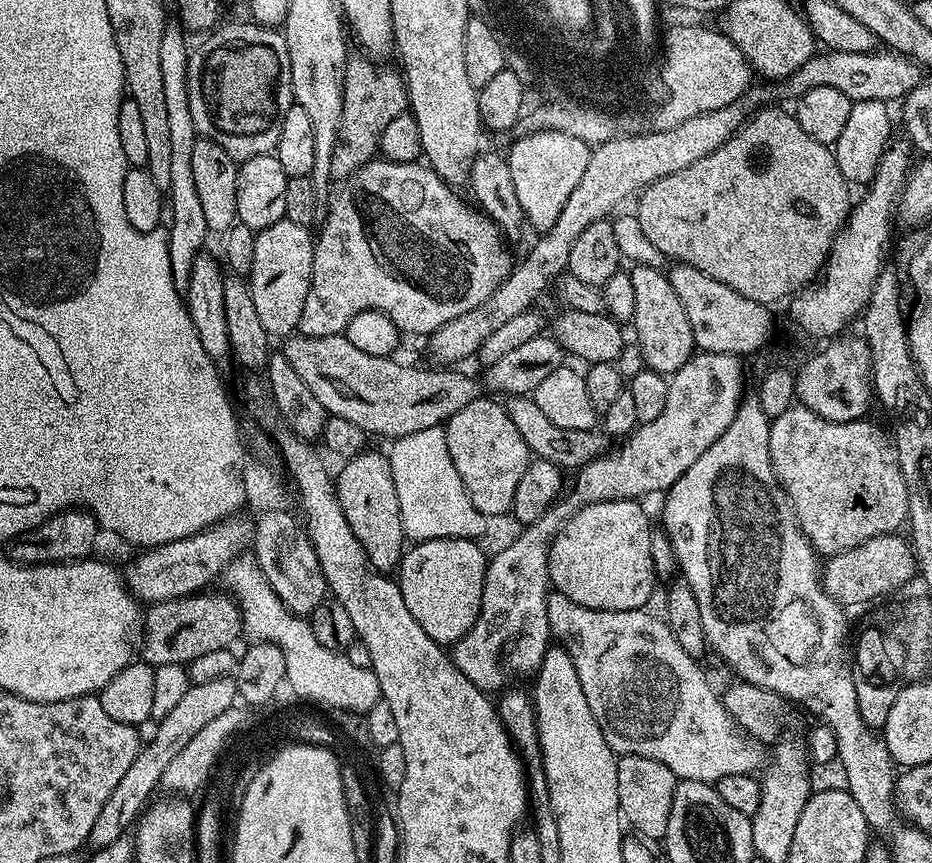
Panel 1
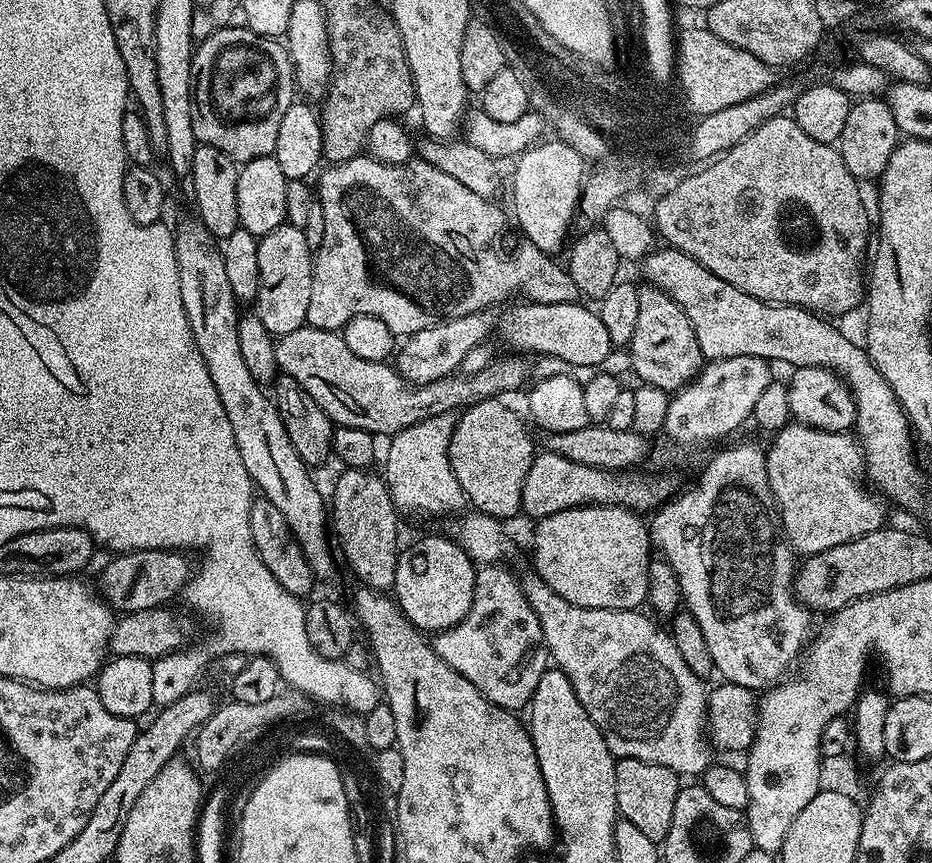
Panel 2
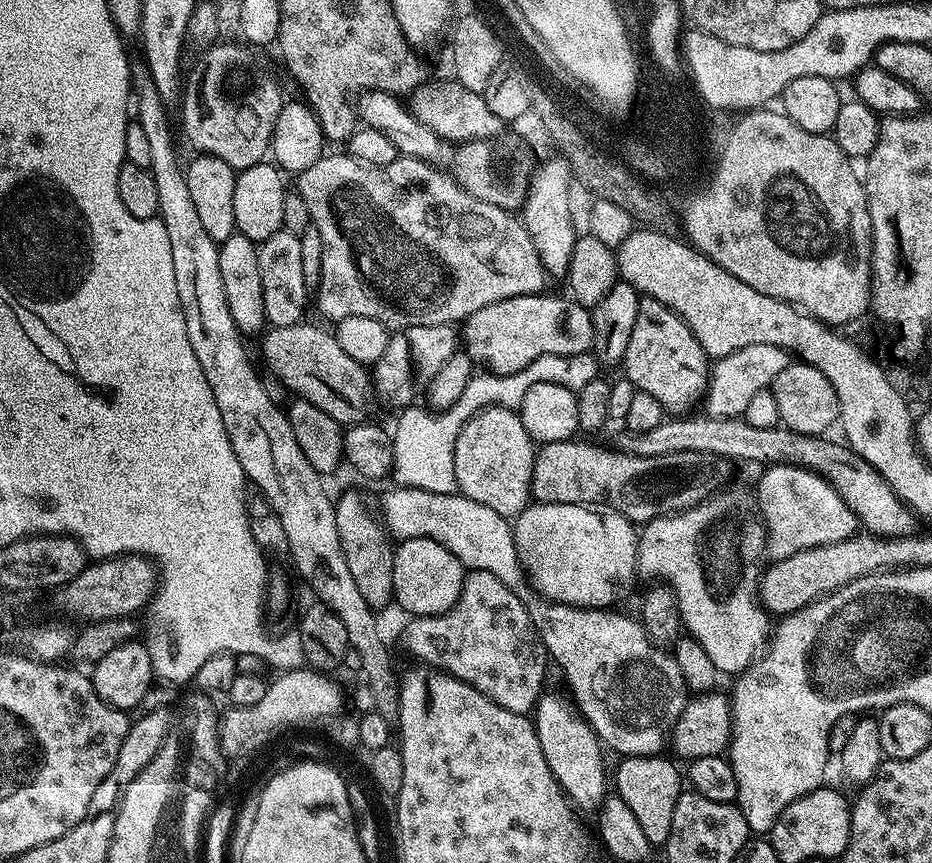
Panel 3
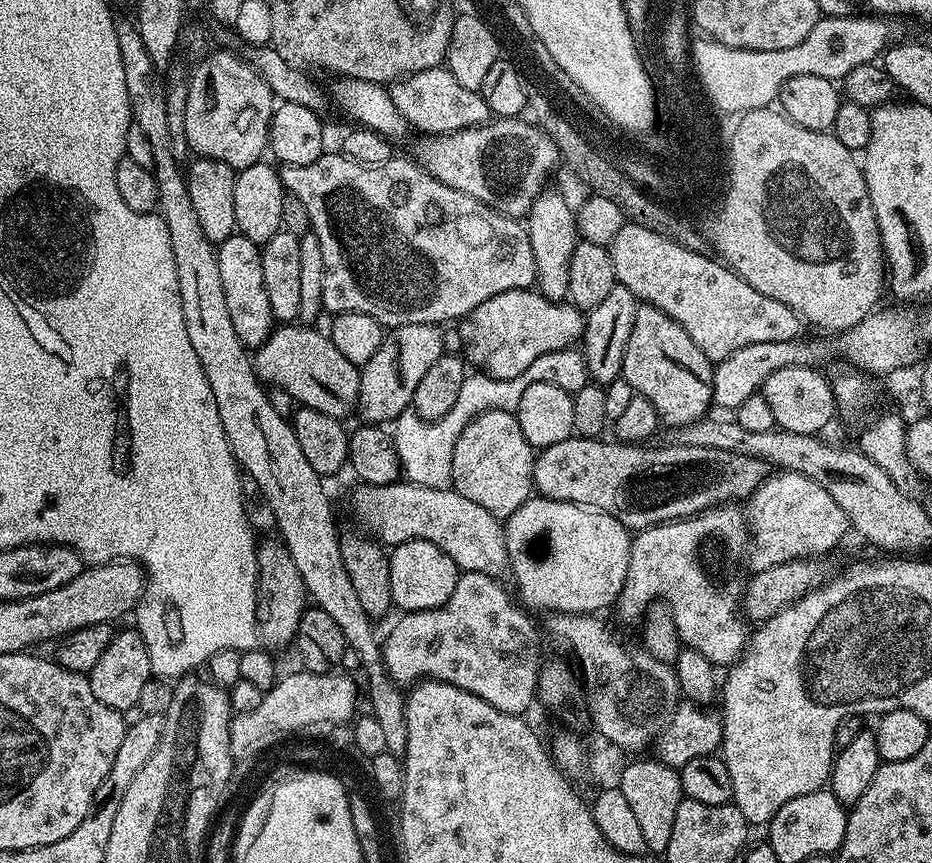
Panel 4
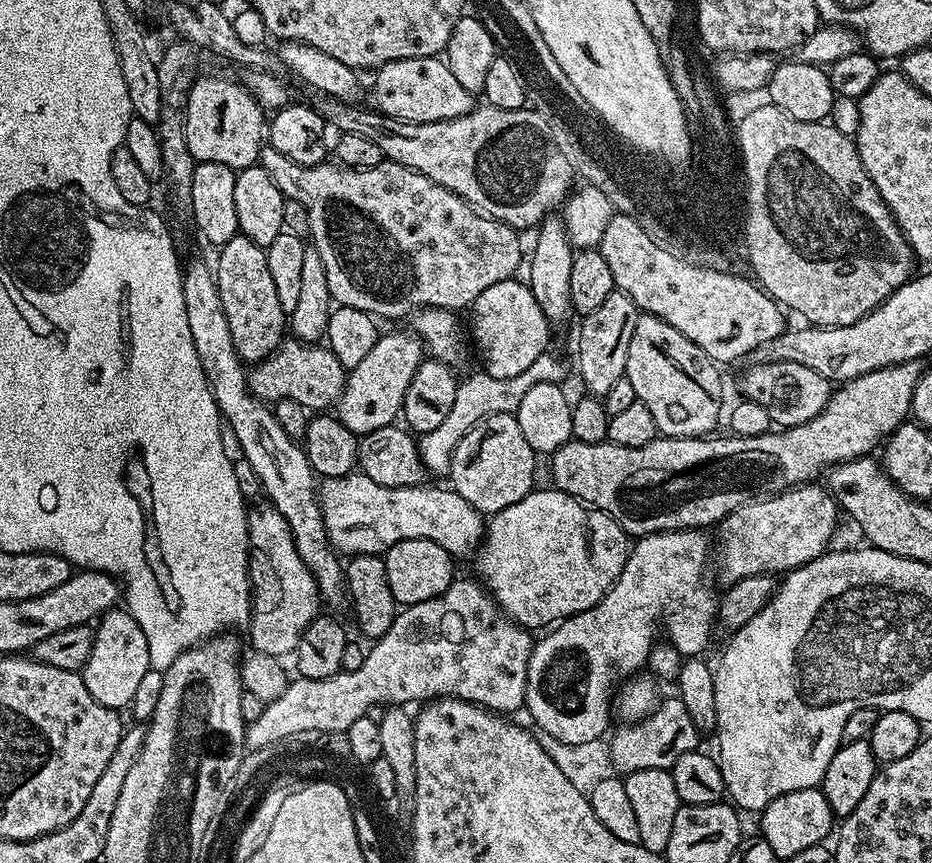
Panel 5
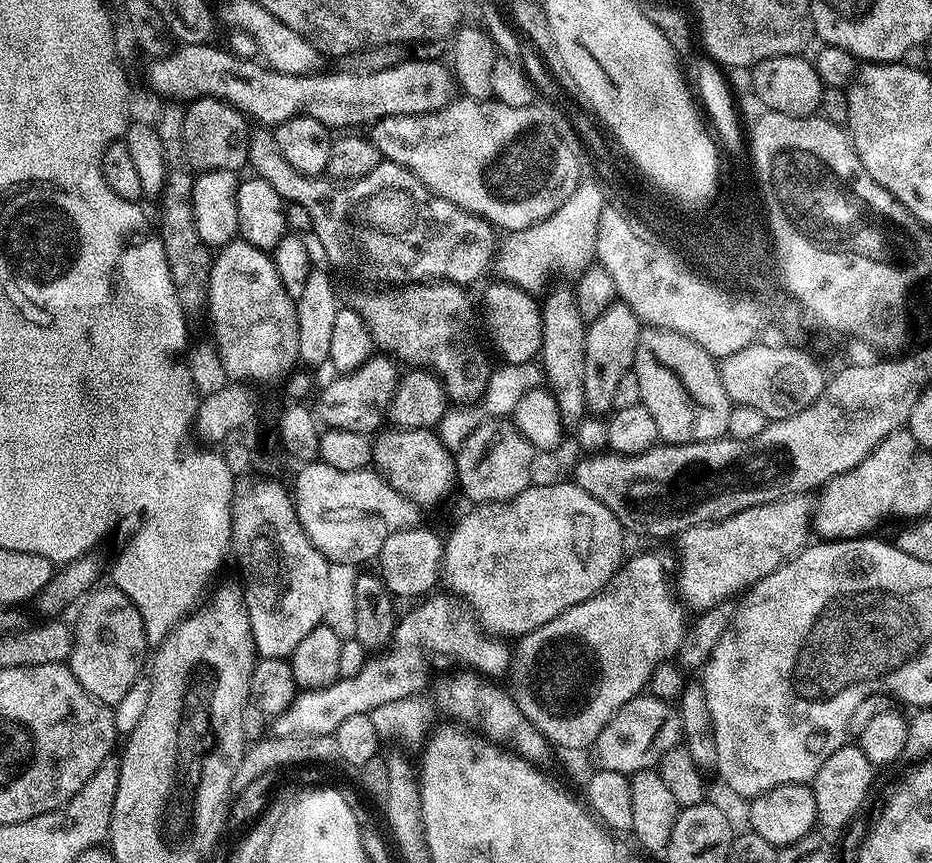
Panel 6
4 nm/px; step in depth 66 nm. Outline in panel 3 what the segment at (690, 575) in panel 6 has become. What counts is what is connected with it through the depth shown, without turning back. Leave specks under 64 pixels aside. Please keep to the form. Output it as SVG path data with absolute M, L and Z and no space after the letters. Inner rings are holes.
M774 464L761 472L764 473L760 476L760 485L755 485L754 491L768 529L766 544L776 560L798 554L798 550L842 542L857 535L855 510L840 496L831 481L824 479L819 472L793 464Z

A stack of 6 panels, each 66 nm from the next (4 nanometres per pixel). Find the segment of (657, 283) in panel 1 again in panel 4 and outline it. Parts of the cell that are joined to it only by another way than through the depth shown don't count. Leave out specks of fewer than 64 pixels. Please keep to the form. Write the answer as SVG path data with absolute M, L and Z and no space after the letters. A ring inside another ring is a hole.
M637 303L636 313L634 314L634 326L630 330L630 342L626 342L626 354L624 355L624 371L622 378L626 382L630 382L633 393L638 396L650 398L650 402L654 402L654 410L658 410L660 415L660 423L664 426L672 428L681 428L684 424L692 424L696 420L703 420L709 415L708 407L713 407L712 399L712 373L714 371L713 361L706 358L706 354L702 354L702 350L698 350L698 346L694 346L694 338L690 338L690 334L686 334L686 330L682 330L682 326L678 326L678 322L674 322L674 318L670 318L670 314L666 314L662 310L658 310L658 306L653 304Z

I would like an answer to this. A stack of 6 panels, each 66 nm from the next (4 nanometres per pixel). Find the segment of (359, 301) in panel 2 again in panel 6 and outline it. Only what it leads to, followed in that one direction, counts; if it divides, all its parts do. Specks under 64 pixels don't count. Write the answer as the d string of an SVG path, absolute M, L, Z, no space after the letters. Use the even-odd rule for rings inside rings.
M260 130L264 132L253 131L248 138L248 162L247 167L253 168L255 179L267 182L273 190L278 190L278 194L288 204L297 204L298 206L306 206L306 214L310 214L310 222L312 223L311 235L316 236L316 240L320 243L320 248L324 251L324 256L341 272L344 276L353 276L356 280L365 280L368 284L380 284L376 286L420 286L425 282L447 282L452 286L465 286L464 284L472 284L487 268L493 267L494 261L498 256L498 232L486 220L480 219L472 212L462 210L458 206L454 206L454 202L446 202L446 198L435 196L429 188L419 180L419 178L410 170L406 170L397 164L389 164L382 162L374 170L370 170L370 174L366 174L360 180L351 182L337 182L331 178L325 178L323 175L307 176L298 170L294 170L294 166L290 166L290 162L286 162L286 158L282 158L282 154L278 150L278 142L275 135L268 130Z

